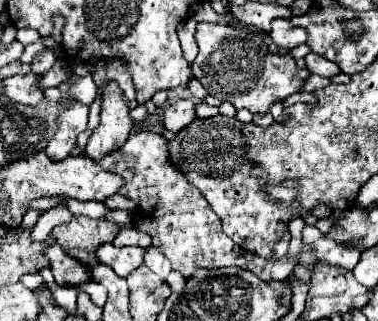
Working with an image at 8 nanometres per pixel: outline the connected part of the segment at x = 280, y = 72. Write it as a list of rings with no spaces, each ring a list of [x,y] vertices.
[[[198,23],[196,29],[198,55],[192,63],[192,75],[220,101],[230,101],[236,109],[266,113],[274,101],[286,99],[300,91],[308,69],[298,69],[290,55],[272,55],[254,33],[232,29],[216,23]]]

